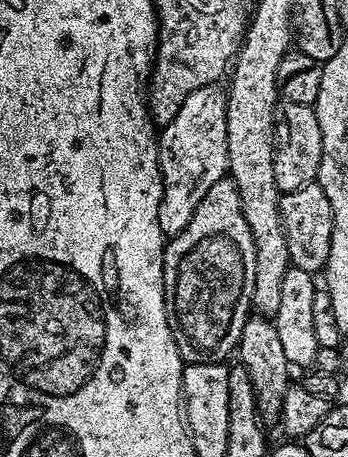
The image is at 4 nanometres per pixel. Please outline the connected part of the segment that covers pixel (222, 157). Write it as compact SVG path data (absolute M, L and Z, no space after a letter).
M207 84L199 88L194 95L186 98L175 118L163 125L158 136L160 145L160 174L164 177L164 199L160 201L160 225L165 233L175 234L185 228L191 221L194 210L206 198L206 190L214 182L225 179L229 171L227 146L228 92L216 84Z

